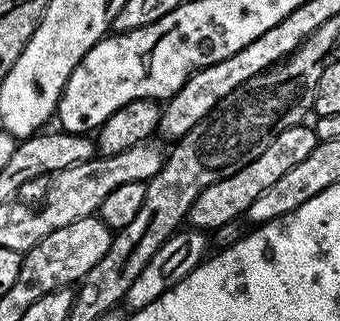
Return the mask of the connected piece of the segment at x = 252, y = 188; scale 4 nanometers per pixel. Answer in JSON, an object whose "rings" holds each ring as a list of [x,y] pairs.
{"rings":[[[307,123],[294,125],[281,131],[281,135],[277,135],[277,139],[273,139],[273,143],[269,143],[269,147],[265,147],[265,151],[257,155],[253,163],[245,163],[241,171],[233,171],[233,175],[217,183],[209,183],[209,187],[201,191],[201,195],[188,211],[187,221],[195,224],[192,226],[196,230],[212,231],[229,223],[230,220],[242,218],[247,209],[253,207],[253,203],[257,203],[258,197],[271,184],[277,183],[277,179],[281,179],[281,175],[288,173],[292,167],[297,167],[297,163],[302,163],[313,152],[313,147],[317,147],[319,143],[320,140],[314,128]]]}

